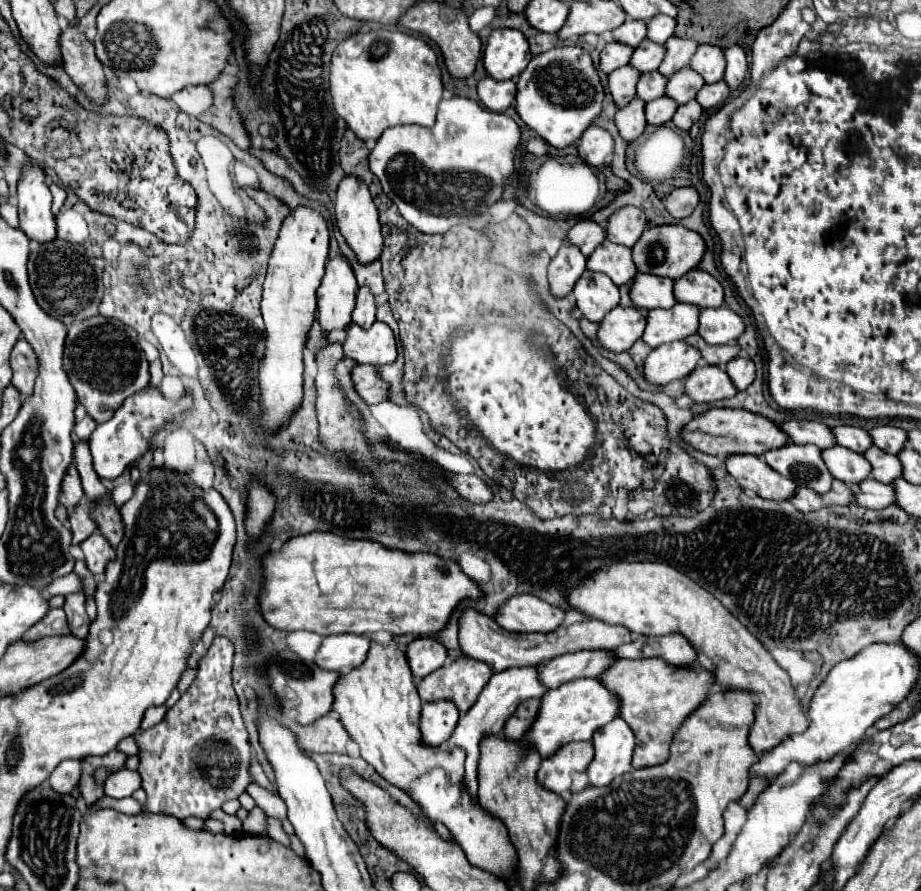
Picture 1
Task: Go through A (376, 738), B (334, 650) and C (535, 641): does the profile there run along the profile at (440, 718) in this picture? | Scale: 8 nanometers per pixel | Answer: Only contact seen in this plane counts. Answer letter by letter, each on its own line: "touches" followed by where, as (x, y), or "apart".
A: touches (421, 731)
B: apart
C: apart

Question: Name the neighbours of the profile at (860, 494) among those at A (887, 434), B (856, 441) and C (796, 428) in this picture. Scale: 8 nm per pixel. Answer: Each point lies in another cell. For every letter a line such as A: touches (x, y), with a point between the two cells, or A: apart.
A: apart
B: apart
C: apart

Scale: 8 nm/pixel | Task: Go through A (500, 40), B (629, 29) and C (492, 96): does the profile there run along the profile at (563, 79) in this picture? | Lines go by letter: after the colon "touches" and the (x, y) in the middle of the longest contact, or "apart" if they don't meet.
A: touches (524, 68)
B: apart
C: touches (515, 91)

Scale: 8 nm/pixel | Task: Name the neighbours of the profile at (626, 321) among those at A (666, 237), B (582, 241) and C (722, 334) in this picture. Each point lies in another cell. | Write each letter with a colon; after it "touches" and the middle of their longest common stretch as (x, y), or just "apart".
A: apart
B: apart
C: apart

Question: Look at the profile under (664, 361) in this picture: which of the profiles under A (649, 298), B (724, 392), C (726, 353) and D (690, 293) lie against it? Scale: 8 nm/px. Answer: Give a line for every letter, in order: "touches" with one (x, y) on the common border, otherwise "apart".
A: apart
B: touches (693, 369)
C: touches (699, 352)
D: apart

